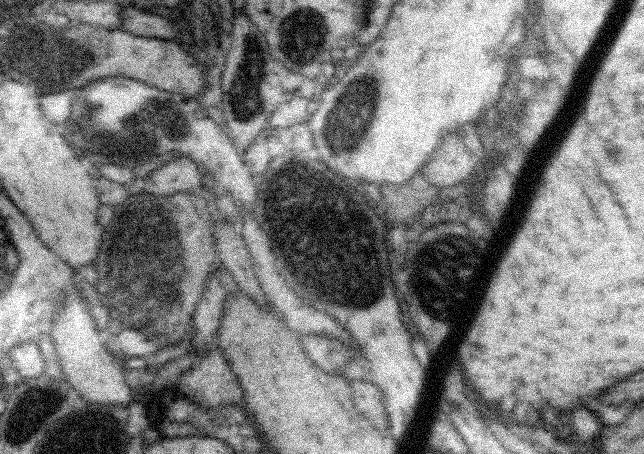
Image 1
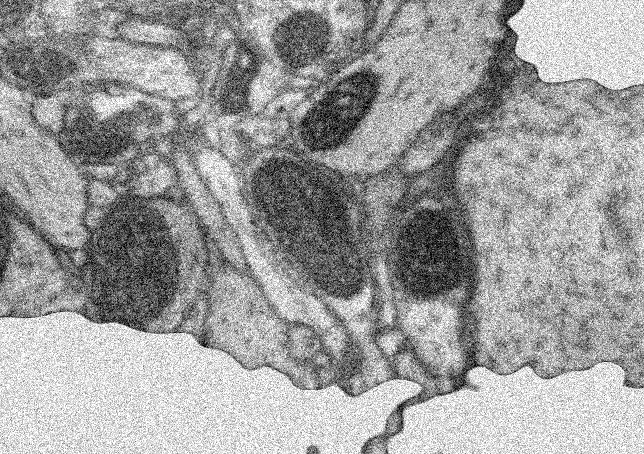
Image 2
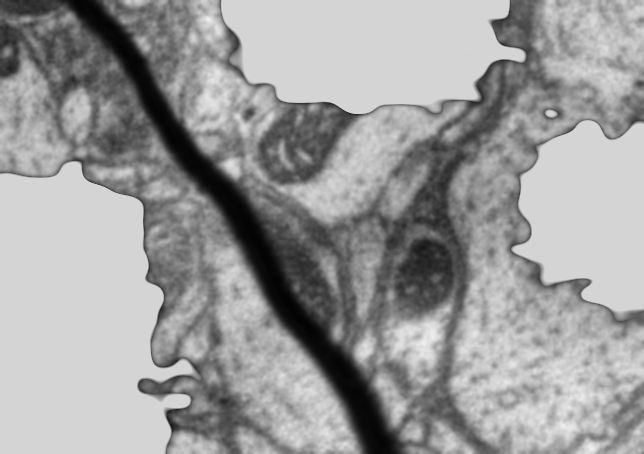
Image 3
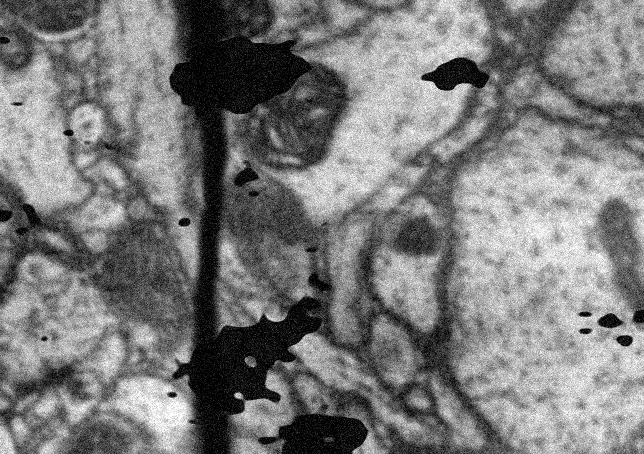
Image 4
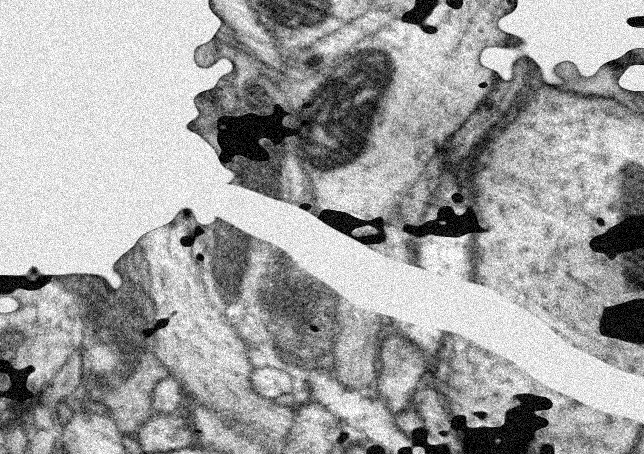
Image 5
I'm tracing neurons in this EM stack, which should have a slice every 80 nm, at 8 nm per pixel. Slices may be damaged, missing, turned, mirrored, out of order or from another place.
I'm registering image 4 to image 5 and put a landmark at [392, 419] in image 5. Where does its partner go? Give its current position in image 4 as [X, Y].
[391, 392]

